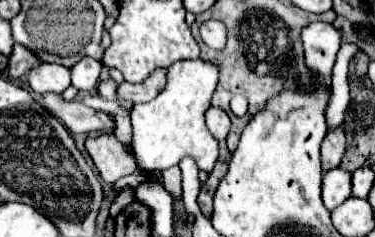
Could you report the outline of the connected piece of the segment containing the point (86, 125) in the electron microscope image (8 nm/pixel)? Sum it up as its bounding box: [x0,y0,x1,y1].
[43,94,115,134]

